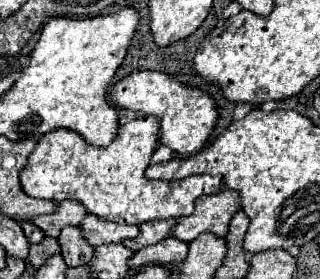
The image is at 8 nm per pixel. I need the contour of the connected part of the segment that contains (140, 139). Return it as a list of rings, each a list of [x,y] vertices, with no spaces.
[[[142,115],[118,129],[116,139],[108,147],[90,145],[72,129],[54,129],[38,139],[36,149],[28,157],[28,167],[22,171],[22,189],[38,199],[76,199],[88,213],[102,219],[140,225],[154,219],[170,219],[192,215],[196,199],[222,189],[220,175],[190,175],[182,181],[152,181],[144,175],[146,163],[158,147],[160,119]]]

